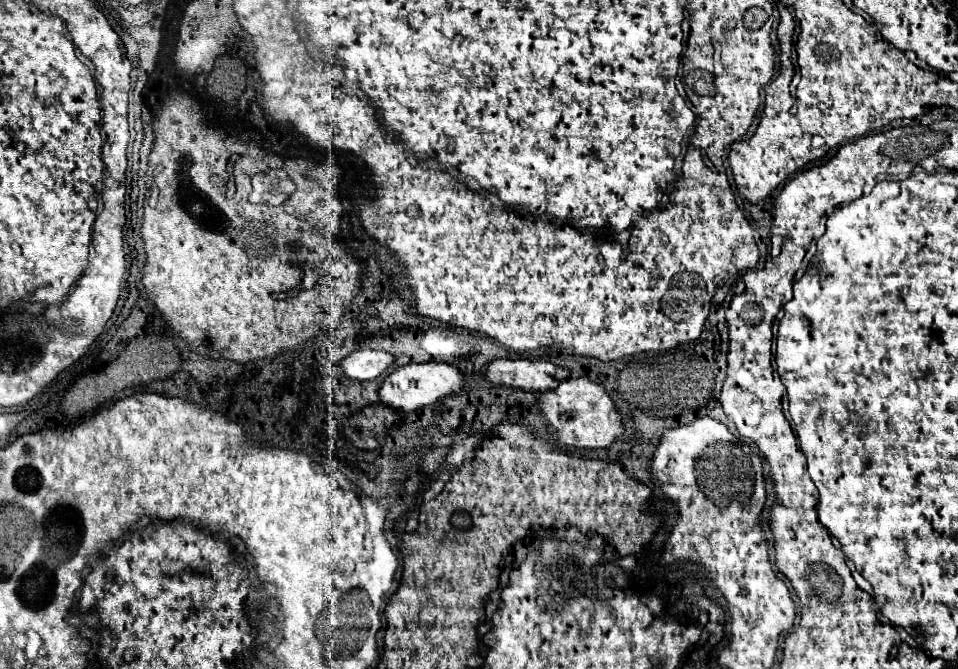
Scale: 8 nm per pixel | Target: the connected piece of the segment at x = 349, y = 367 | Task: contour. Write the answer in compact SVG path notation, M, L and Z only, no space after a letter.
M354 351L348 357L344 357L338 367L344 377L356 379L356 381L370 381L378 375L386 373L394 363L394 357L386 351Z

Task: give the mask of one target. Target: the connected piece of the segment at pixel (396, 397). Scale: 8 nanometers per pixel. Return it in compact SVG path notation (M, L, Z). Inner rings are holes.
M422 363L422 365L404 365L404 367L396 367L390 375L384 377L380 389L378 389L378 399L382 405L392 407L396 411L412 411L412 409L420 409L426 405L436 403L438 399L452 395L452 393L460 393L464 387L464 377L462 373L446 363Z

